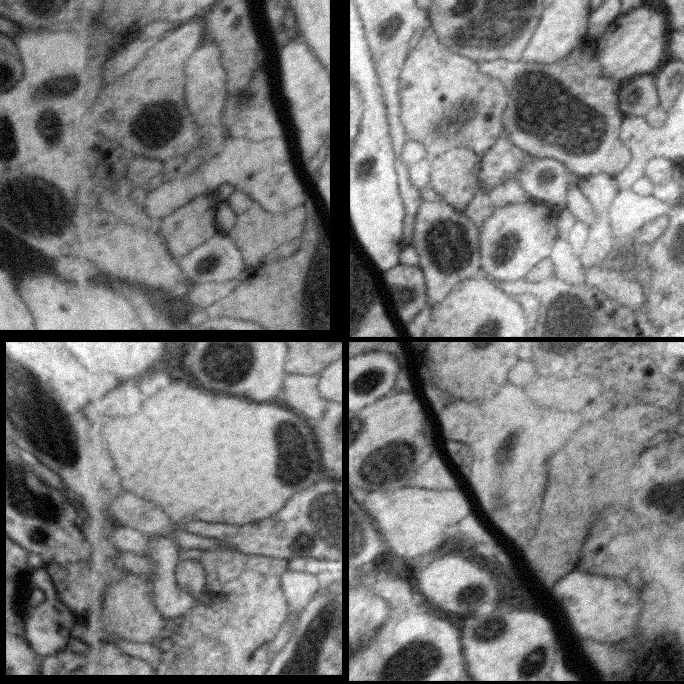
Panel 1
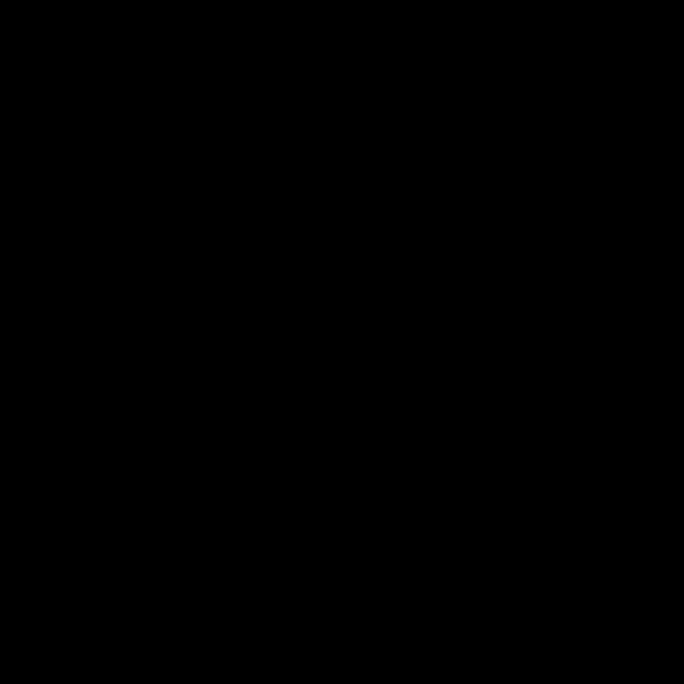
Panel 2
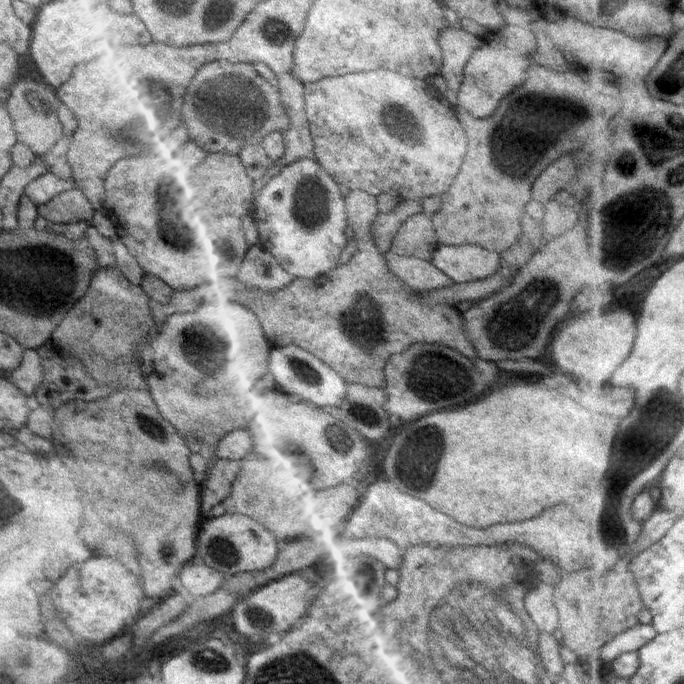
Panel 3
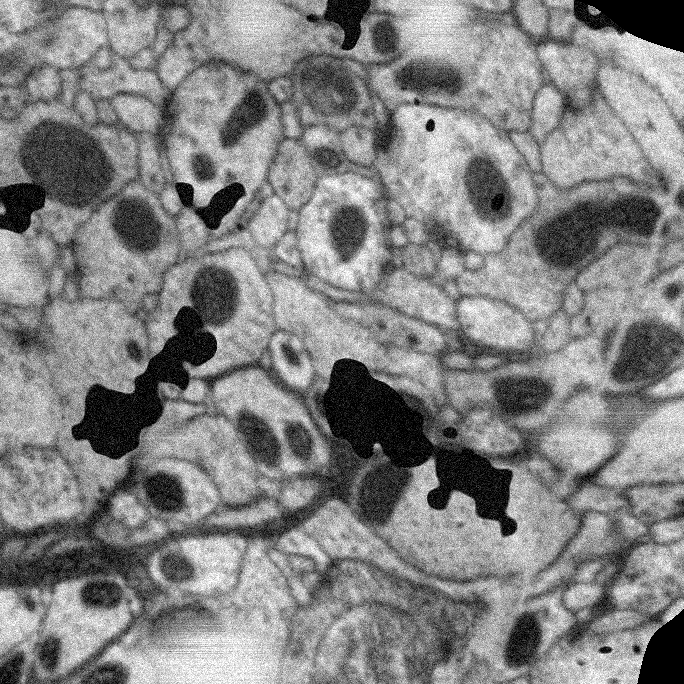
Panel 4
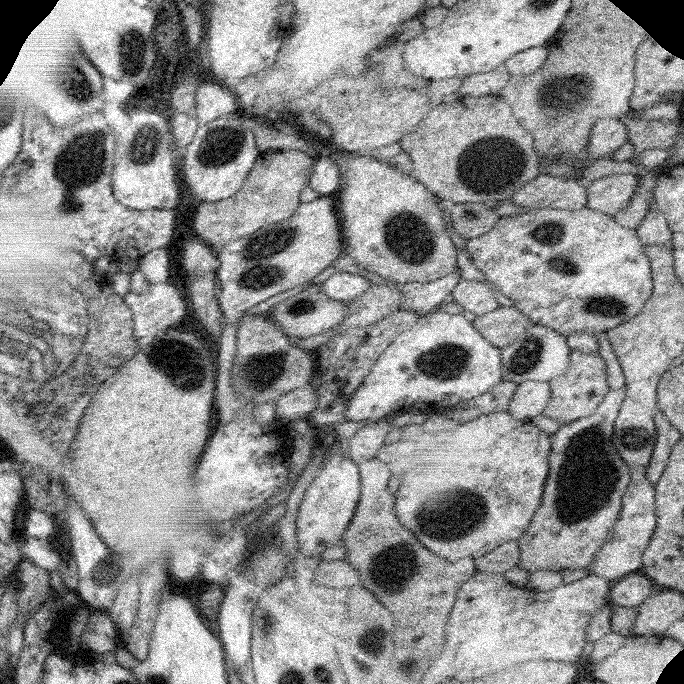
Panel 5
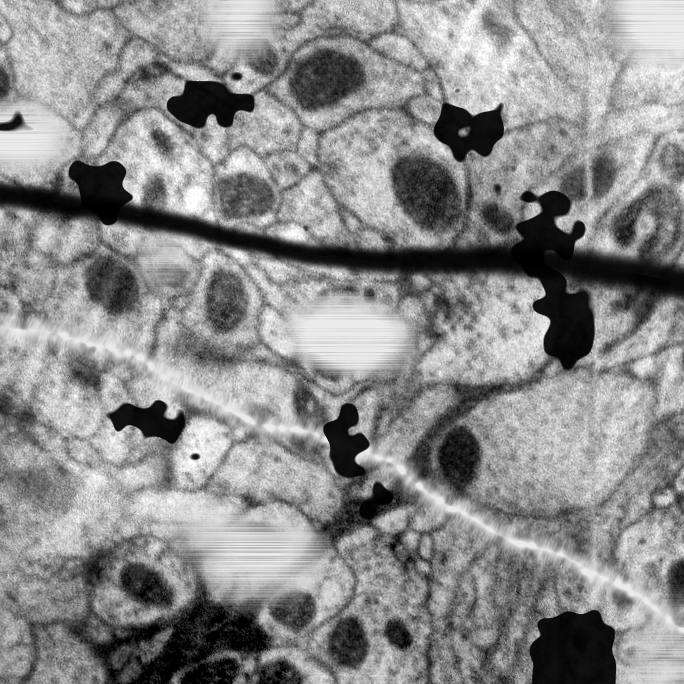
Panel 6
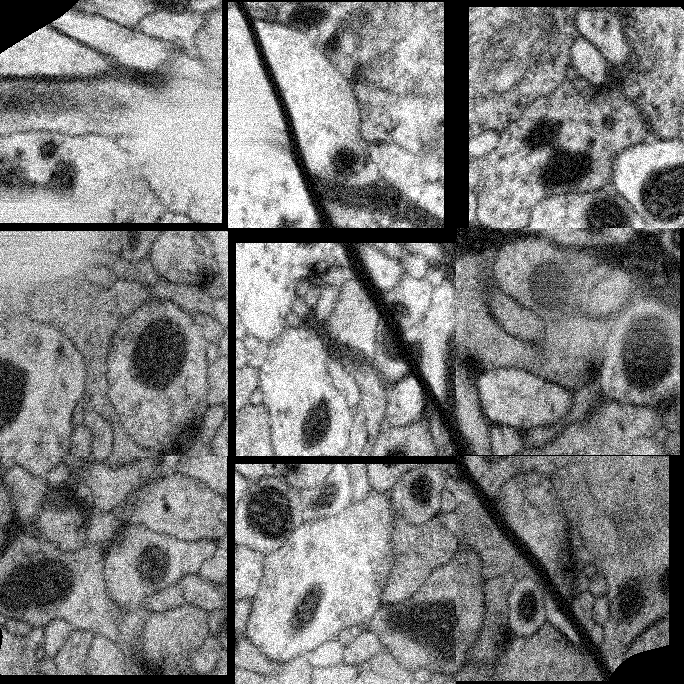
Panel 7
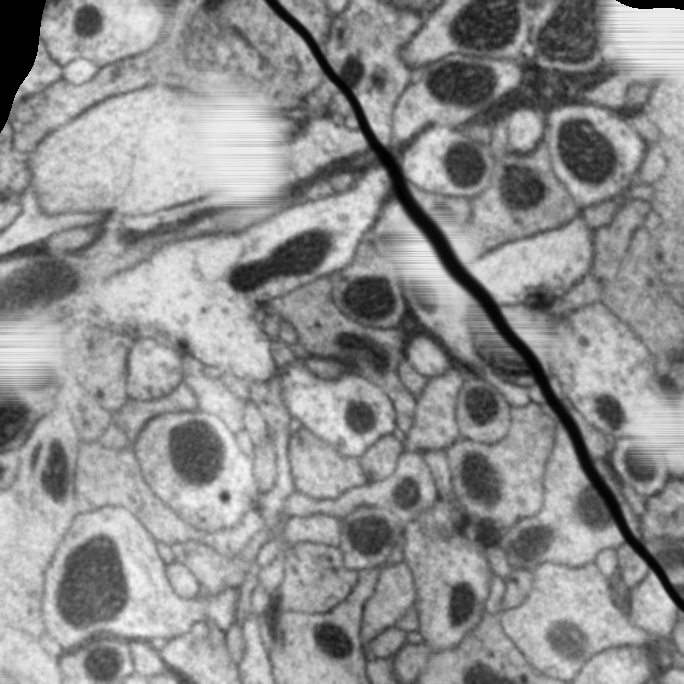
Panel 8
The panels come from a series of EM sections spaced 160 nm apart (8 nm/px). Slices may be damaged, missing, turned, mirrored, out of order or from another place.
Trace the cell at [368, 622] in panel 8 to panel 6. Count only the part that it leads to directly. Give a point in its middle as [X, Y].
[211, 131]

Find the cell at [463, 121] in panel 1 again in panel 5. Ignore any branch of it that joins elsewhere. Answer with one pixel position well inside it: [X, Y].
[575, 394]

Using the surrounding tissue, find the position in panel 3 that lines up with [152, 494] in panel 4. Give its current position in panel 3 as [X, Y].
[222, 559]

